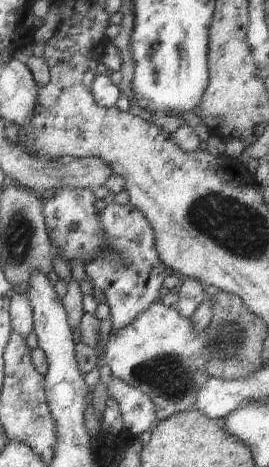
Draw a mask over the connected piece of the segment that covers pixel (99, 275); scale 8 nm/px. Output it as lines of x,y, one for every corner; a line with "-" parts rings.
108,204
101,210
100,222
104,229
104,253
100,251
94,261
84,263
85,273
92,284
92,289
99,289
104,302
110,307
112,327
110,333
116,333
128,327
140,313
161,300
165,294
162,281
168,275
168,267
160,259
155,248
154,233
150,221
140,209
132,204

